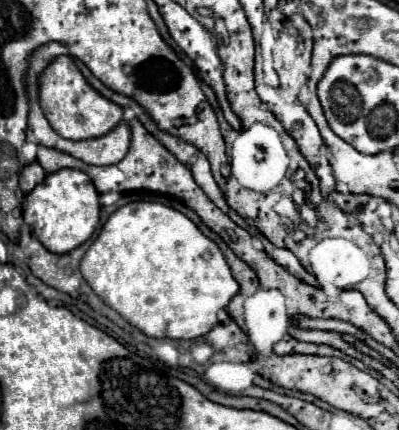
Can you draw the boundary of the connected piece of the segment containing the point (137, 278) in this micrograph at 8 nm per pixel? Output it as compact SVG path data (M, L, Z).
M129 202L117 208L81 260L81 274L91 290L131 326L149 338L193 340L228 319L227 304L239 292L219 246L207 238L185 214L161 202Z

